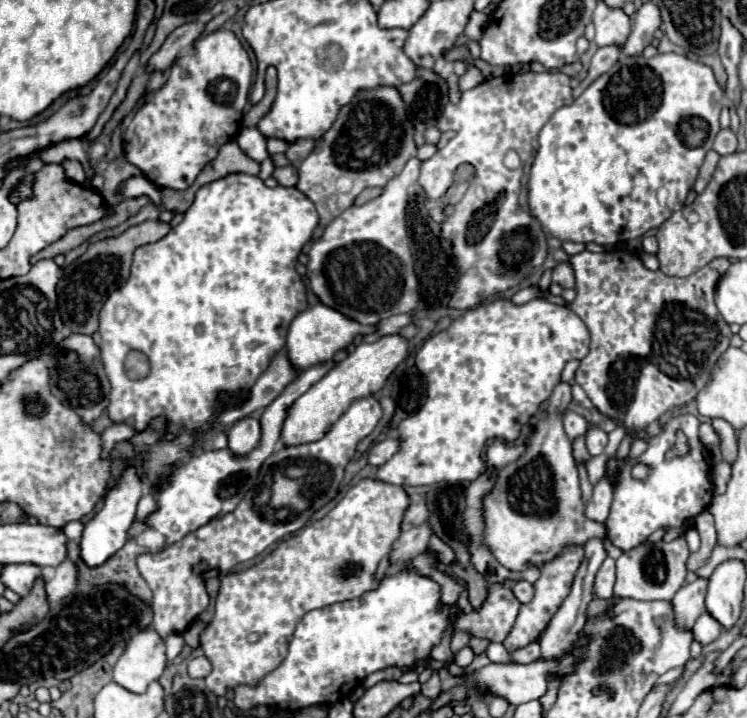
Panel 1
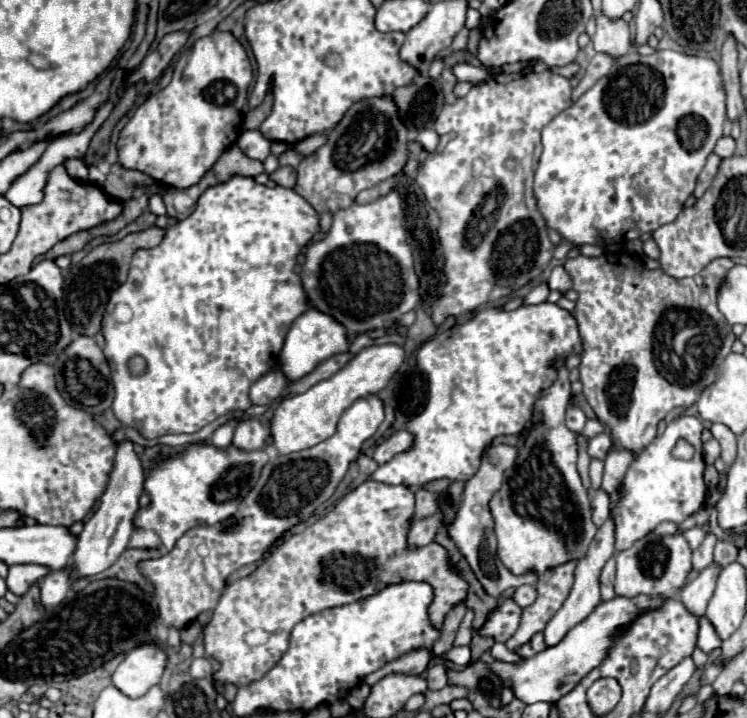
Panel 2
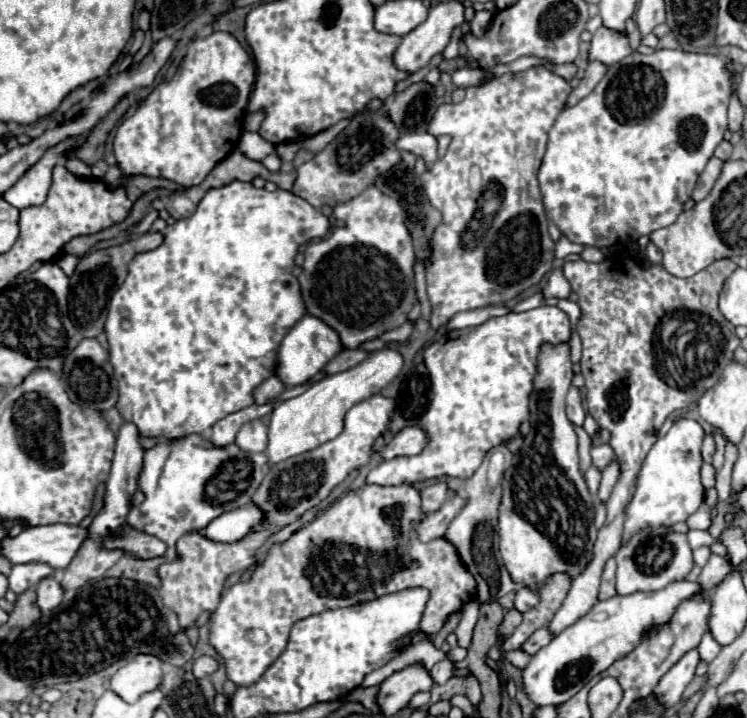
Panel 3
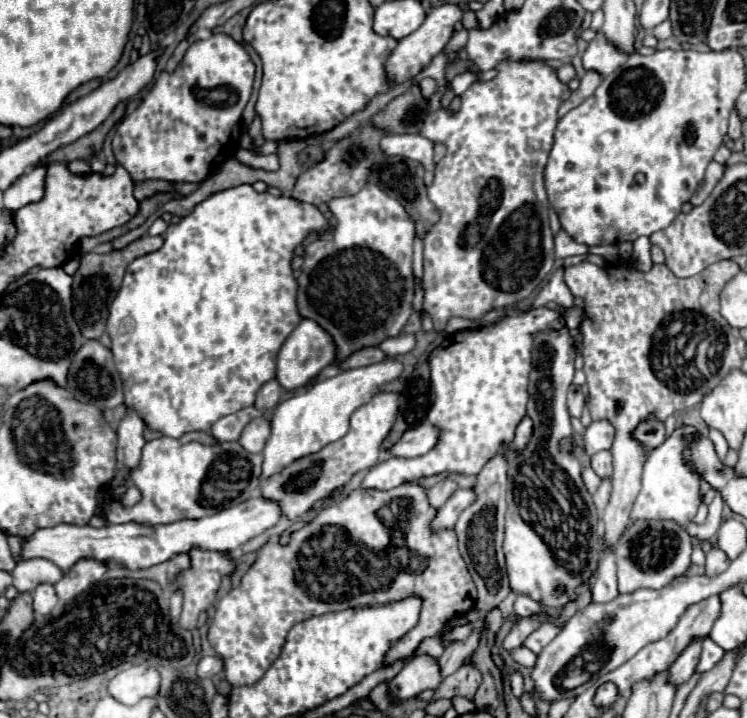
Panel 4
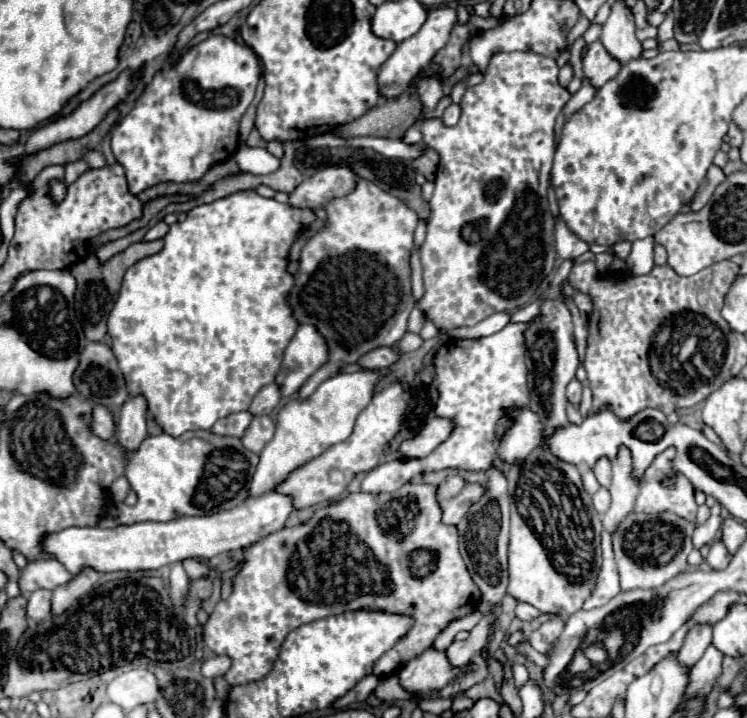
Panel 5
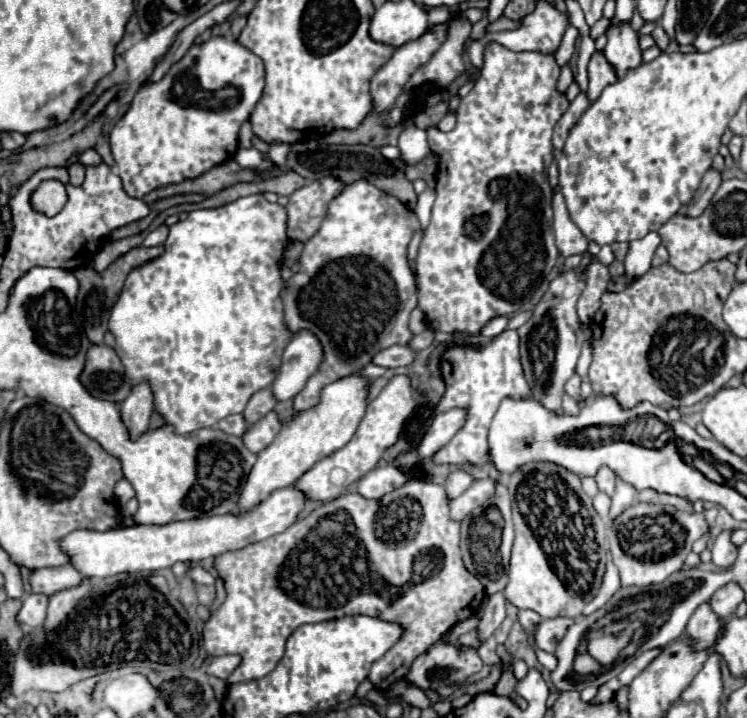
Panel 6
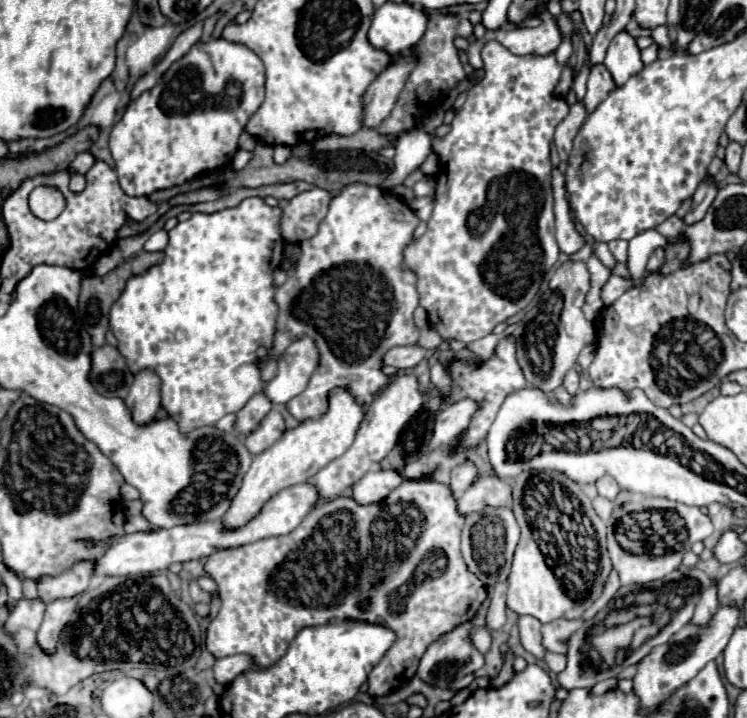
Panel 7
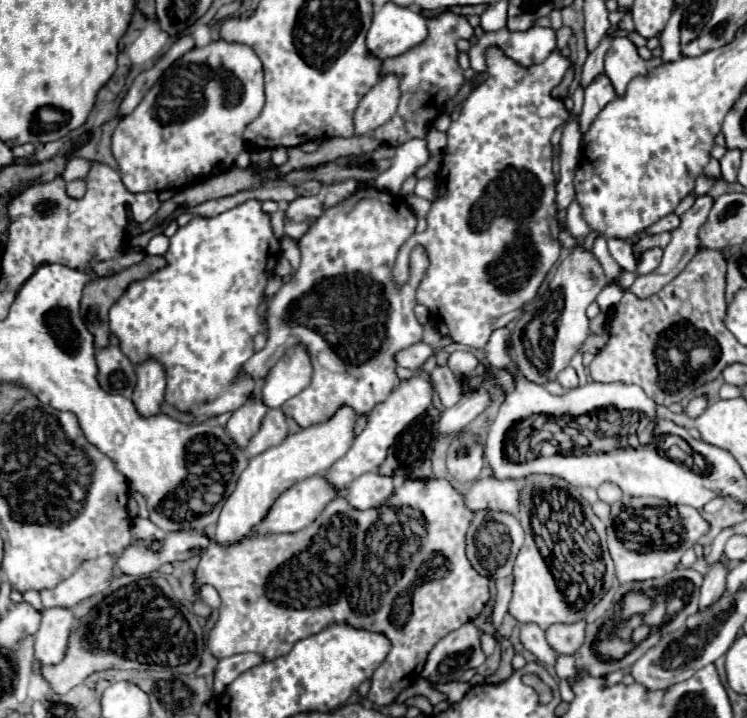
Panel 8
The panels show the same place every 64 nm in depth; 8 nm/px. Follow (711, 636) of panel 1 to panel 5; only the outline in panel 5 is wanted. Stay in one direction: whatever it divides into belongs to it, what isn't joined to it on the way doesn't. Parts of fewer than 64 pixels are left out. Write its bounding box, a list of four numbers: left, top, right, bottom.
[686,644,724,696]

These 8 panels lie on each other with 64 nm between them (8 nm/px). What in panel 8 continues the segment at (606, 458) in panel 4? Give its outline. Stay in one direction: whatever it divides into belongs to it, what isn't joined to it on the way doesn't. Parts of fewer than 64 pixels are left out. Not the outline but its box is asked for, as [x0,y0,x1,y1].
[598,482,622,504]

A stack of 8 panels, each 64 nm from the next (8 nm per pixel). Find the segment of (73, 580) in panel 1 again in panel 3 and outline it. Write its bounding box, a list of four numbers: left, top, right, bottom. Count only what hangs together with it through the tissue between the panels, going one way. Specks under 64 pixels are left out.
[36,576,64,610]

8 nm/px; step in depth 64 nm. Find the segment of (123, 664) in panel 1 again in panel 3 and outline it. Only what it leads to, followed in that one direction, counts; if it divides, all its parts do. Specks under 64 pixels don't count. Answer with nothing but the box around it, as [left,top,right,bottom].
[110,654,162,702]

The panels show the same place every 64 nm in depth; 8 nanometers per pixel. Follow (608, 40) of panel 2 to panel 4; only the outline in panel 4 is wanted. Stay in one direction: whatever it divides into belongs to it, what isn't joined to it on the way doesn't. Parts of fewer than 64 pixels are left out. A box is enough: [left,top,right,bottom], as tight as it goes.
[582,32,628,76]

